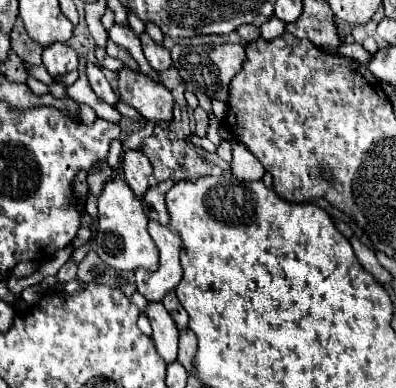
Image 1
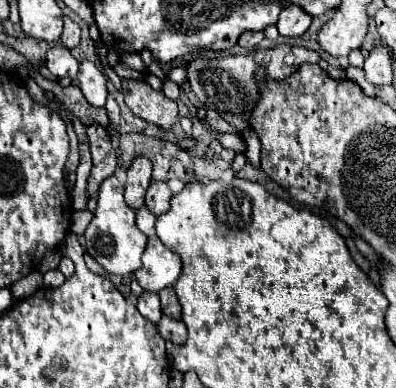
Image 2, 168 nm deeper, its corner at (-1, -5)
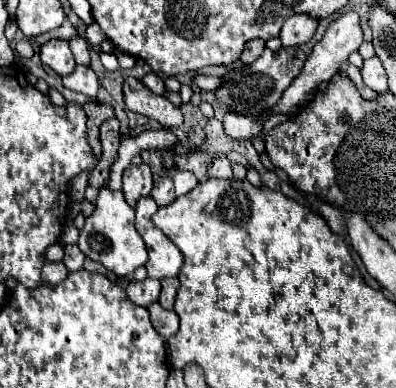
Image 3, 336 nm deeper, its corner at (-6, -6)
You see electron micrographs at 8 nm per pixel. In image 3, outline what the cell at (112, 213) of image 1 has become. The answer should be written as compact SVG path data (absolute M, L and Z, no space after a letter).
M101 188L95 210L91 216L85 218L85 226L79 232L77 246L87 258L103 264L109 272L117 274L119 278L131 278L133 272L147 262L147 250L143 238L135 230L133 222L135 222L135 212L125 202L123 194L113 192L109 188Z

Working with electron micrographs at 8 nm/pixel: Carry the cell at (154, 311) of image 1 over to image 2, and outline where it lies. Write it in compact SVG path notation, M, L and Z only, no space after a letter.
M142 293L136 299L136 307L142 313L142 317L146 317L148 321L152 321L154 325L158 325L158 321L162 319L162 309L160 309L160 299L154 293Z

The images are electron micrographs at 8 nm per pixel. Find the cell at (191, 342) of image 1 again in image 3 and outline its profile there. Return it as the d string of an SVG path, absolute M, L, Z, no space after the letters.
M153 302L151 306L147 306L147 310L149 310L151 324L155 326L155 330L163 338L171 338L179 330L179 318L177 318L177 314L173 310L161 308L157 302Z

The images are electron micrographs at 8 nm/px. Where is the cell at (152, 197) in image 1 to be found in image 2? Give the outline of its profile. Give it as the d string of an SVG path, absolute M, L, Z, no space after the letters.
M152 183L148 187L148 193L146 193L146 207L156 215L160 217L162 213L166 213L170 209L170 197L172 197L172 191L166 183Z

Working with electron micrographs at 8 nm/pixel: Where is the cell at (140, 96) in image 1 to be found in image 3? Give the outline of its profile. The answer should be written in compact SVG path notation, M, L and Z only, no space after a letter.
M127 78L123 84L123 94L125 94L125 106L131 112L143 114L155 122L159 122L163 128L177 128L183 124L183 114L181 110L171 104L167 98L153 94L151 90L147 90L147 86L143 86L141 80L137 78Z

